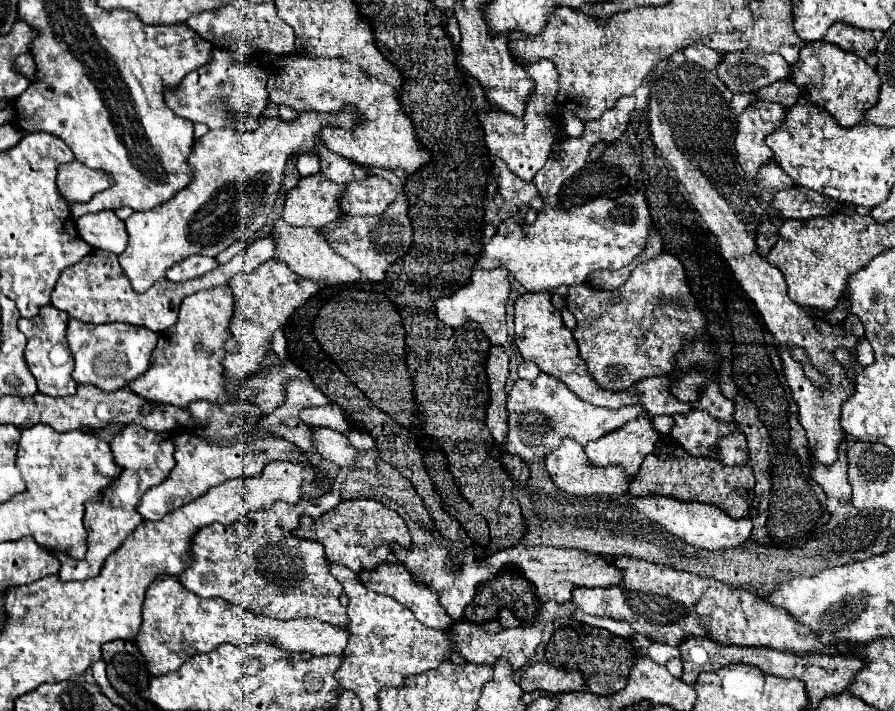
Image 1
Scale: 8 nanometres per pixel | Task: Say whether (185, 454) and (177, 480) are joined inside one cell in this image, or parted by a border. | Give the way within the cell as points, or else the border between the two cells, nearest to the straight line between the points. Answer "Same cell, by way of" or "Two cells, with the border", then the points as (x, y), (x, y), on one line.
Same cell, by way of (187, 469)

